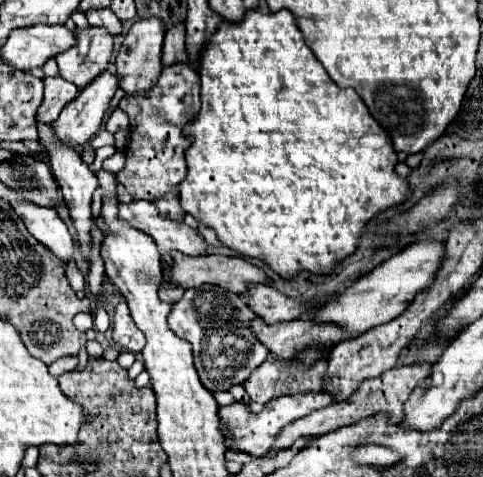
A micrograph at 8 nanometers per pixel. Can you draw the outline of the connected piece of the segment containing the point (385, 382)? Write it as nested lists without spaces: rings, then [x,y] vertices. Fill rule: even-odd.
[[[428,363],[428,365],[414,365],[414,367],[394,367],[394,369],[390,369],[388,373],[382,373],[382,375],[376,377],[376,379],[364,381],[364,383],[360,385],[360,389],[358,389],[356,393],[352,393],[352,397],[350,397],[348,401],[344,401],[344,403],[332,403],[332,405],[324,407],[324,409],[312,411],[310,415],[296,419],[292,425],[286,425],[286,427],[278,433],[278,437],[276,437],[276,441],[274,441],[272,449],[270,449],[270,453],[274,455],[274,453],[278,453],[278,451],[282,451],[282,449],[292,447],[292,443],[294,443],[296,439],[300,439],[300,437],[316,439],[316,437],[322,437],[322,435],[326,435],[326,433],[332,433],[332,431],[336,431],[336,429],[340,429],[340,427],[354,425],[354,423],[358,423],[358,421],[362,421],[362,419],[368,419],[368,417],[380,415],[380,413],[388,415],[388,419],[390,419],[392,423],[398,423],[400,417],[402,417],[402,405],[408,401],[412,389],[414,389],[422,379],[428,377],[428,373],[430,373],[430,363]]]

